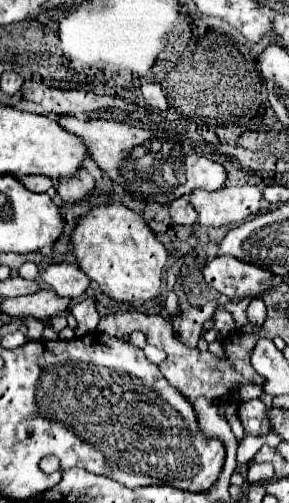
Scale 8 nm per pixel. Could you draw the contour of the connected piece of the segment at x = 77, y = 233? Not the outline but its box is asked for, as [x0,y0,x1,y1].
[72,204,168,304]

